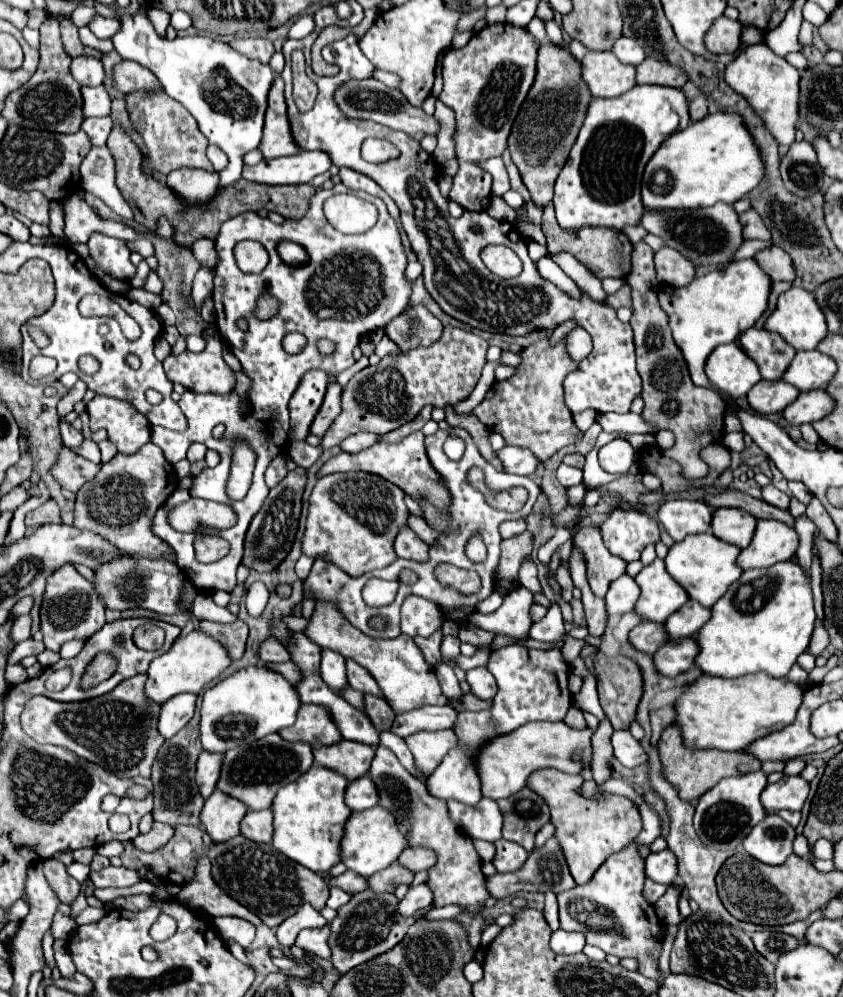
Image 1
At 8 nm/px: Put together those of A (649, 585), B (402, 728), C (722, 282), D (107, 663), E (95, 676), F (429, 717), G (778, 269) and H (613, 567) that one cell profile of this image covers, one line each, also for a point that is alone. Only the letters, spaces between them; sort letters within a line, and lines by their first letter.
A
B F
C
D E
G
H

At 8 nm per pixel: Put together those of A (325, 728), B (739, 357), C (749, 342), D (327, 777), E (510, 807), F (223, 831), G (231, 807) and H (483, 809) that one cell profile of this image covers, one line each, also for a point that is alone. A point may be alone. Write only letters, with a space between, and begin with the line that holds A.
A
B
C
D
E
F G
H

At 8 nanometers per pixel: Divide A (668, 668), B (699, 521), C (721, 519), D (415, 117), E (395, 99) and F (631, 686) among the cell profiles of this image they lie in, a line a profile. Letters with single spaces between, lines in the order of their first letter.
A
B
C
D E
F

